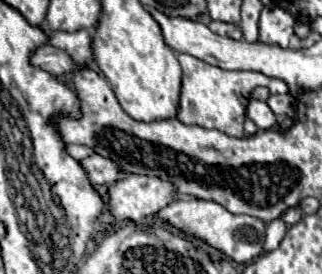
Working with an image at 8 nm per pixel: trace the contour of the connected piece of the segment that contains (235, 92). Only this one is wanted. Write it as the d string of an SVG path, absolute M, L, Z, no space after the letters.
M177 55L183 67L183 83L181 83L181 97L179 97L179 111L177 119L185 125L199 125L207 129L219 129L231 137L243 137L243 121L245 109L251 97L251 91L257 85L265 85L271 93L287 93L287 85L279 83L279 79L267 79L265 75L253 71L225 71L203 63L191 55Z

